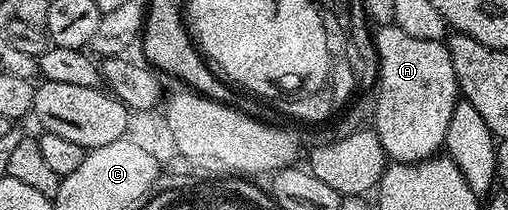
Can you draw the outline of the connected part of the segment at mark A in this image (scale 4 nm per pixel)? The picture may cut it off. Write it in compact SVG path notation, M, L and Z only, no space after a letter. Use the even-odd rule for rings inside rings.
M383 25L376 31L379 32L374 32L373 38L379 54L379 95L375 99L373 129L379 134L388 160L396 163L419 163L423 159L430 159L438 152L435 150L443 147L453 109L461 99L457 73L453 73L453 57L449 57L446 42L421 41L418 37L409 37L409 33L394 25Z

